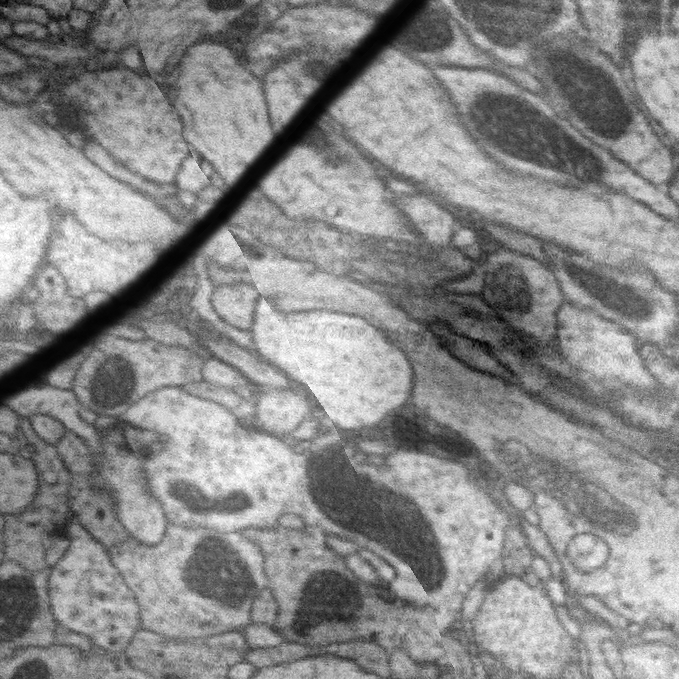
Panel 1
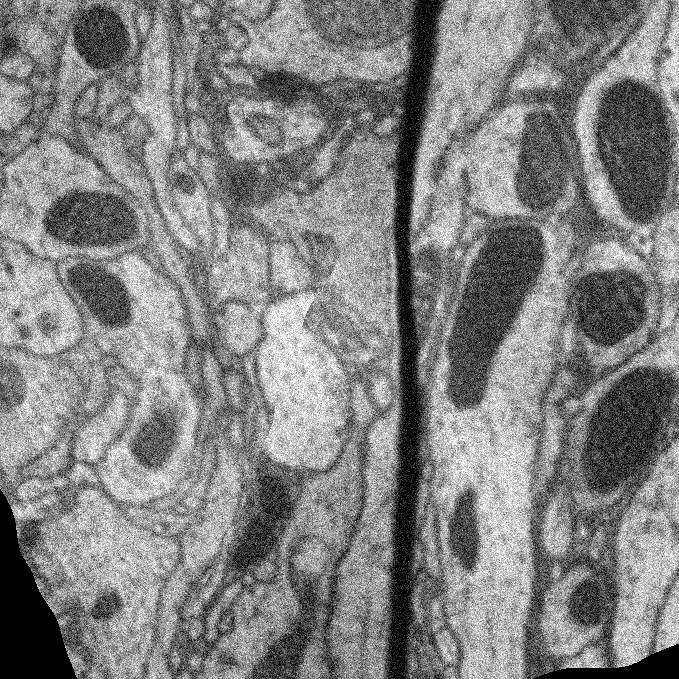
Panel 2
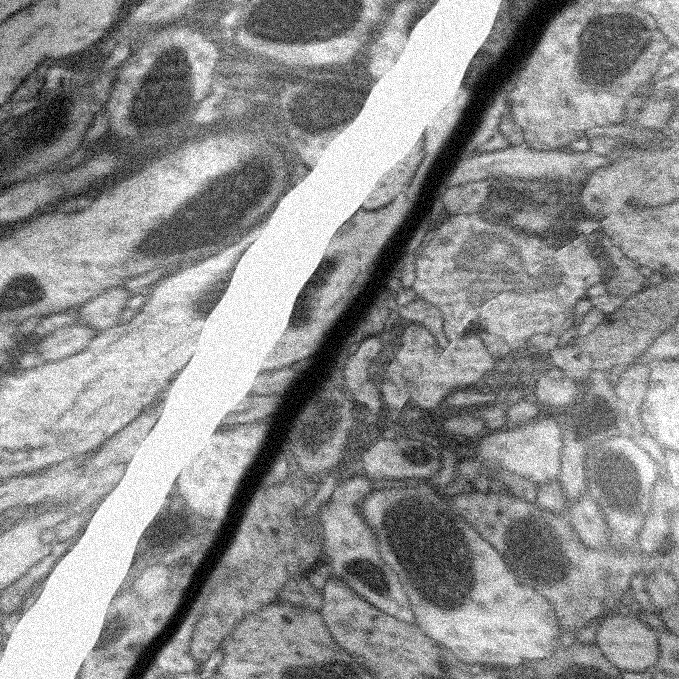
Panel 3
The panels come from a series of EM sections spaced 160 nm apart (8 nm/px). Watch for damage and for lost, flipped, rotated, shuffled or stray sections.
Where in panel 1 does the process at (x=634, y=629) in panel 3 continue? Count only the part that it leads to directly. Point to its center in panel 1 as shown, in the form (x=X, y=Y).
(x=7, y=484)

